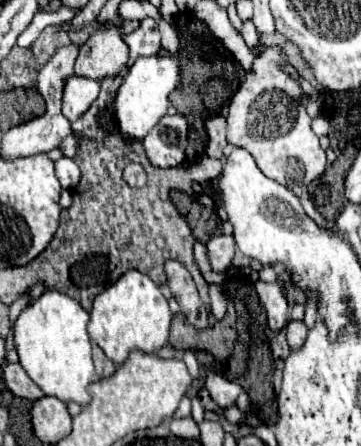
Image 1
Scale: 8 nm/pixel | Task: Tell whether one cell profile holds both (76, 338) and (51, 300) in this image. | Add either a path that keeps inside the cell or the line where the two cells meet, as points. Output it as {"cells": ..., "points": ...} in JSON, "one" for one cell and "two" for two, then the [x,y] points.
{"cells":"one","points":[[63,315]]}

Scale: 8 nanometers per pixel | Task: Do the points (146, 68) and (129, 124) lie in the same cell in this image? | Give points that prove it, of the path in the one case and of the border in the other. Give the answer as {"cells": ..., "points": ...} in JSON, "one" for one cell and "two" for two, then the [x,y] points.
{"cells":"one","points":[[144,97]]}

